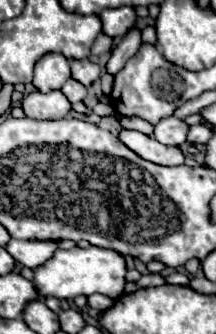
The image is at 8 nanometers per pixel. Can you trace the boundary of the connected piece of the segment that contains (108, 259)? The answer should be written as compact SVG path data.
M89 246L89 248L71 248L71 250L55 250L55 254L43 262L41 266L33 268L33 286L37 290L39 296L47 298L75 298L79 294L91 296L95 292L105 294L109 298L117 298L123 294L125 288L125 260L119 252L115 250L105 250L105 248L97 248L97 246Z

